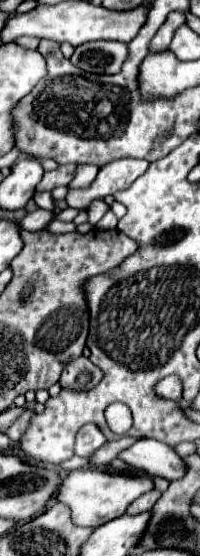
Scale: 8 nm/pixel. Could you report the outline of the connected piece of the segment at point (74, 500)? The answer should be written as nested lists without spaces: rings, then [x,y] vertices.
[[[93,467],[71,471],[59,485],[59,491],[55,493],[55,499],[59,503],[65,503],[71,509],[71,521],[79,527],[97,527],[103,525],[115,517],[121,517],[125,509],[143,493],[151,491],[151,479],[143,473],[107,473],[97,471]]]

